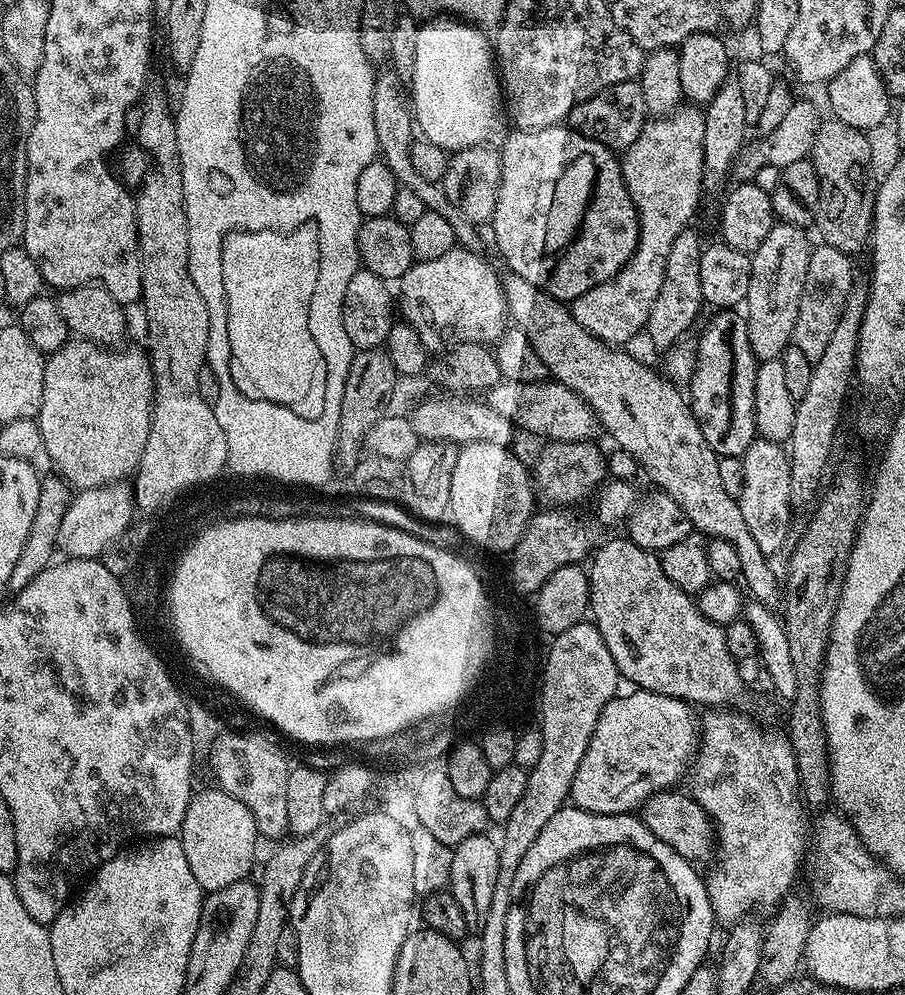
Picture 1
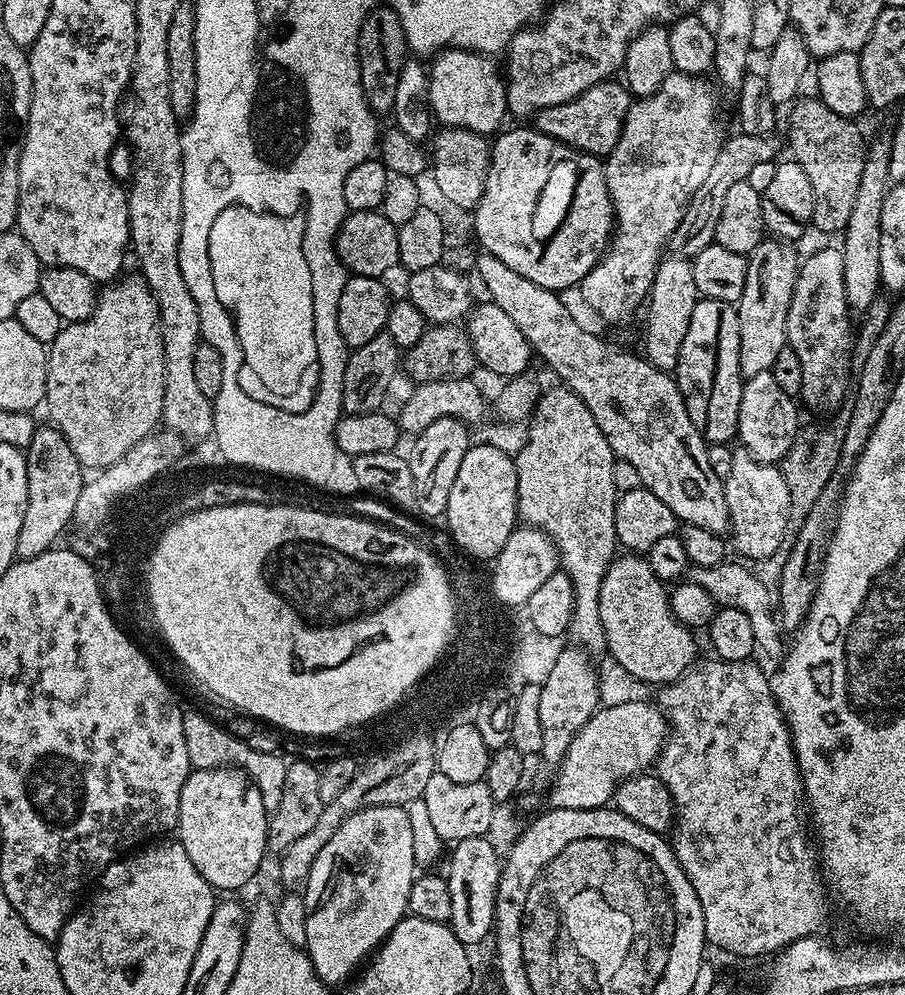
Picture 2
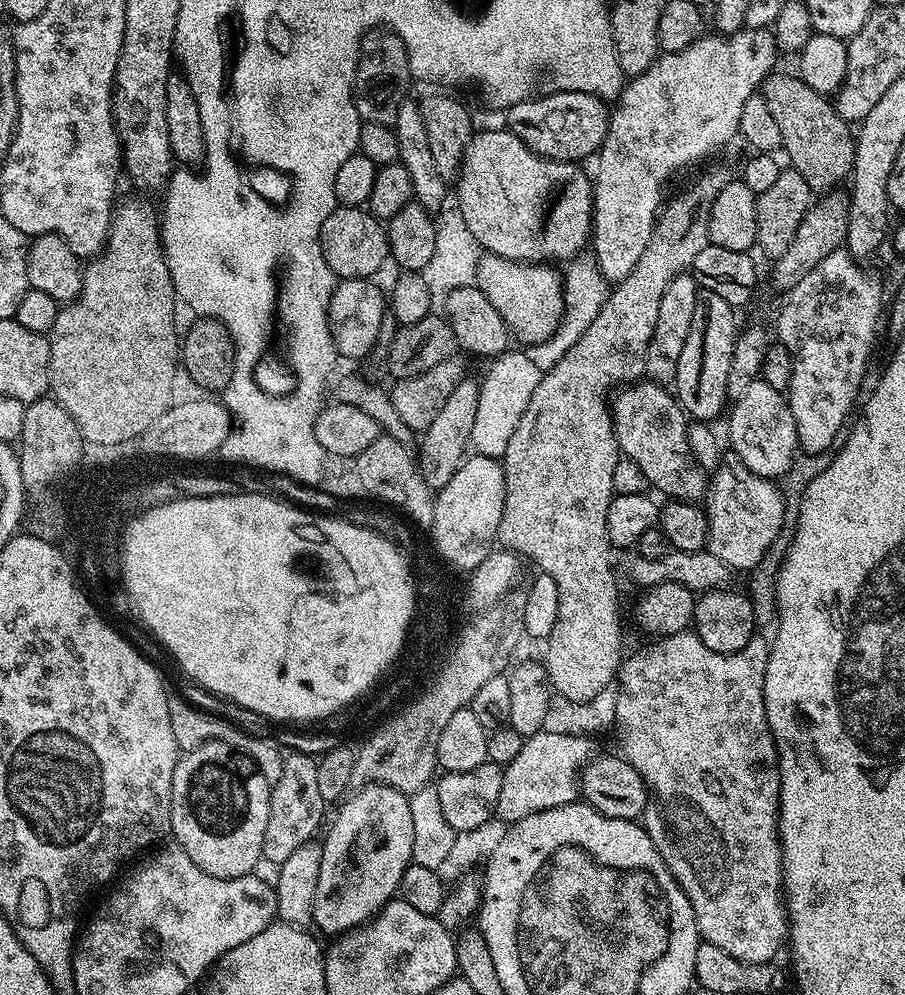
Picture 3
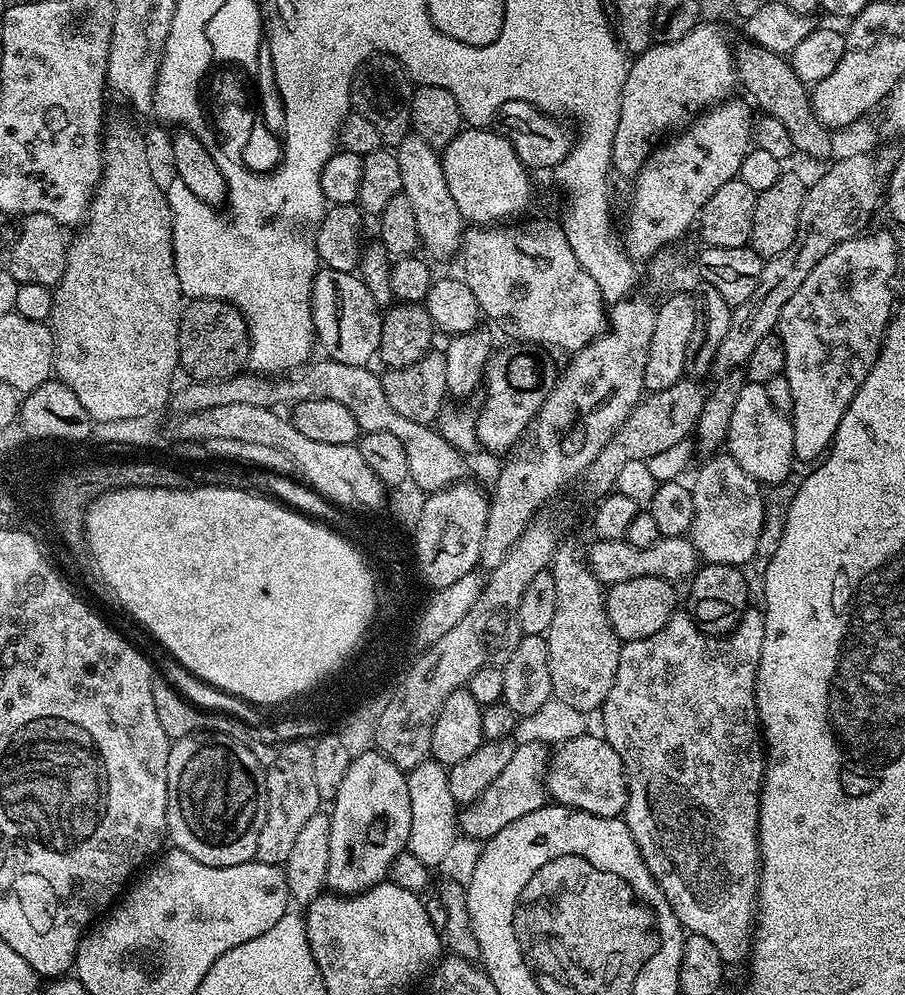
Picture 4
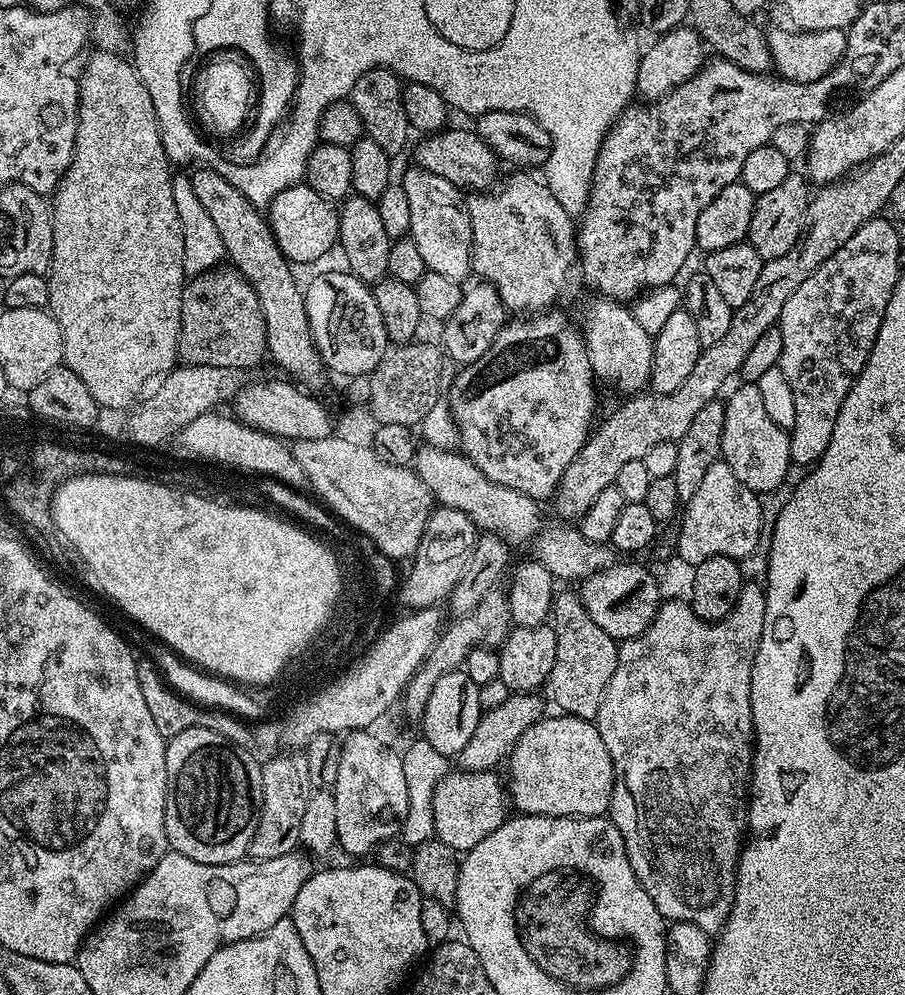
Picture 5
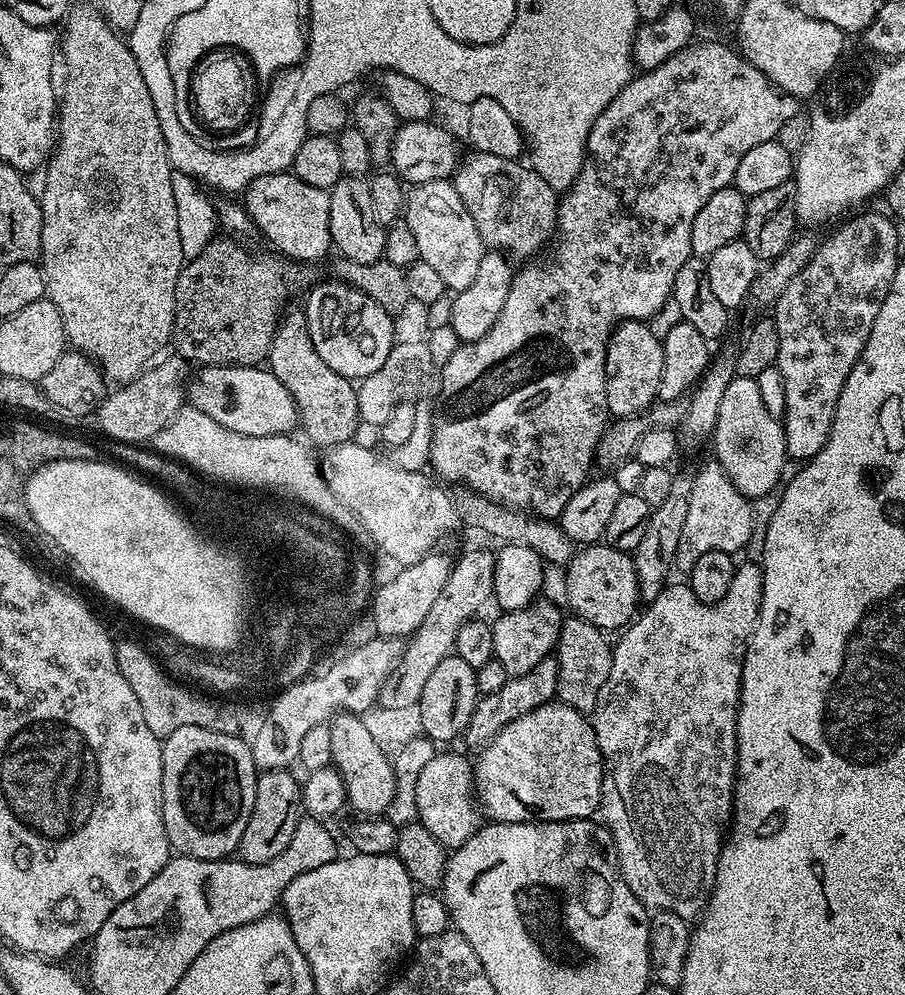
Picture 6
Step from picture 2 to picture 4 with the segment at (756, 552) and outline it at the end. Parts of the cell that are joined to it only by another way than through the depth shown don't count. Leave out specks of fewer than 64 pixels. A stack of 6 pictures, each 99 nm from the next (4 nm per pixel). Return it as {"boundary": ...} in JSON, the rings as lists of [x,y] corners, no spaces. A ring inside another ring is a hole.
{"boundary":[[[716,454],[703,463],[696,481],[690,484],[694,498],[692,545],[703,563],[742,566],[756,552],[758,534],[762,534],[764,492],[732,456]]]}

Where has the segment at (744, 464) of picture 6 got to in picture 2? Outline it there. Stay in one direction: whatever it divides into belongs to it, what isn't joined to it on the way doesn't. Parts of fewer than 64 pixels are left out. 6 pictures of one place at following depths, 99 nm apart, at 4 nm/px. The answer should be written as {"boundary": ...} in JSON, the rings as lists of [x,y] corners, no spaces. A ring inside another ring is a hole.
{"boundary":[[[763,372],[747,377],[742,390],[742,406],[738,406],[739,443],[758,462],[779,465],[798,439],[796,432],[797,401],[778,387],[772,372]]]}

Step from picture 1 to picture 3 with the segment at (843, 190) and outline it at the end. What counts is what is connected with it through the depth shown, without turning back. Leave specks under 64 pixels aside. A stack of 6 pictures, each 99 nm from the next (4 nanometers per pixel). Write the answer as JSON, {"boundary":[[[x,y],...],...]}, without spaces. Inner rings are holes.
{"boundary":[[[769,75],[764,81],[762,94],[782,133],[782,152],[788,155],[787,163],[806,178],[813,193],[823,194],[839,189],[843,185],[840,183],[849,179],[856,153],[853,125],[837,114],[835,103],[829,97],[818,94],[818,90],[810,90],[799,75],[776,75]]]}

